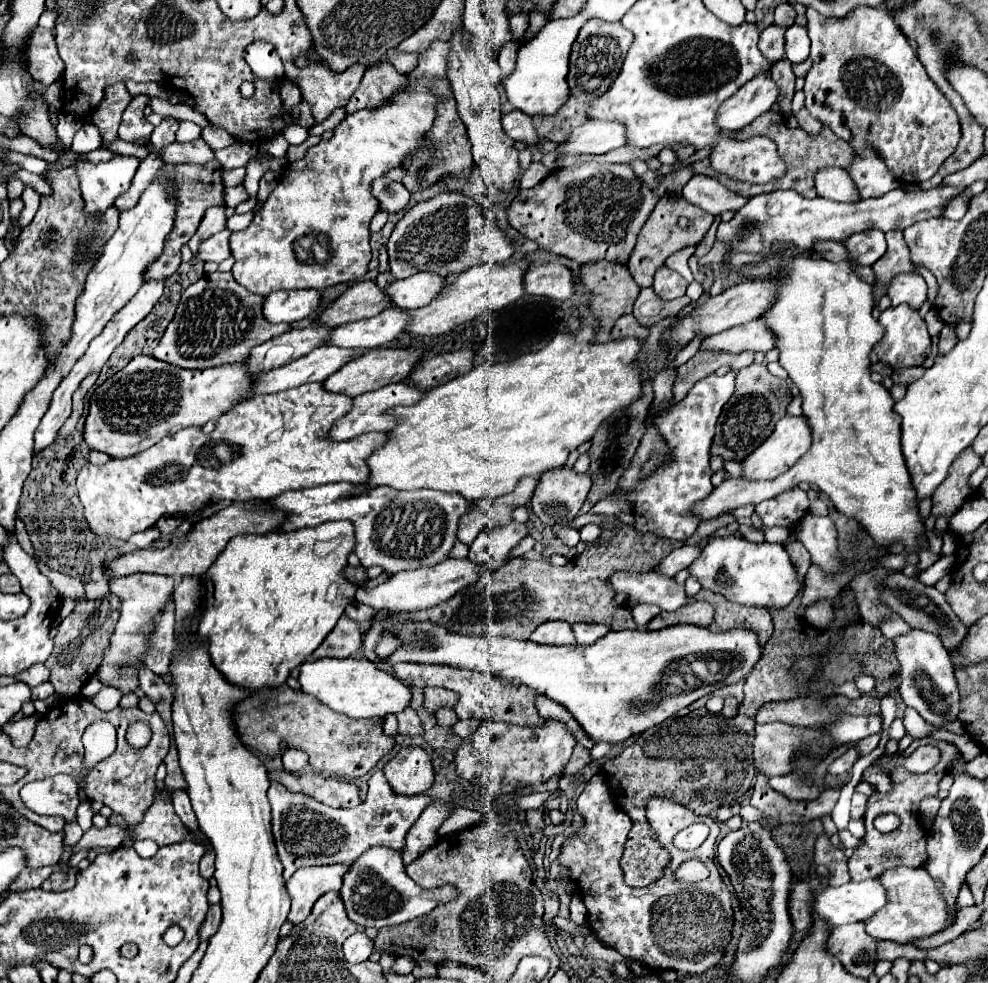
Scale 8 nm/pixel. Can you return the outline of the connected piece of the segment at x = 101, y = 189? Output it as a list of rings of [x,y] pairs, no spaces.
[[[83,156],[75,158],[75,170],[81,182],[85,214],[99,216],[107,208],[111,208],[113,202],[131,186],[137,166],[139,160],[129,156],[115,156],[99,164],[93,164]]]

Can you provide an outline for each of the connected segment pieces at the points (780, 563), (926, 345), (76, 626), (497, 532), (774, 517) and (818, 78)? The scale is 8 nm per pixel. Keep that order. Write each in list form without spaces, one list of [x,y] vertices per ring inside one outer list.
[[[739,534],[709,540],[699,560],[691,564],[689,572],[701,582],[703,588],[725,596],[729,602],[771,610],[787,608],[805,586],[803,578],[799,578],[787,550],[781,544],[753,544]]]
[[[889,308],[879,318],[887,330],[885,338],[875,346],[877,356],[891,368],[919,366],[931,348],[931,336],[925,320],[919,314],[901,314],[899,308]]]
[[[105,594],[99,600],[85,600],[79,602],[77,608],[59,624],[57,636],[55,636],[55,646],[51,656],[45,660],[45,666],[51,672],[51,684],[55,692],[61,696],[61,692],[79,692],[83,684],[95,674],[99,660],[103,658],[103,650],[109,644],[111,632],[115,630],[115,624],[119,620],[119,610],[121,610],[121,600],[115,594]]]
[[[511,522],[493,530],[485,530],[469,548],[469,558],[485,564],[491,572],[501,568],[509,560],[509,552],[515,544],[527,536],[527,526]]]
[[[791,488],[777,498],[763,500],[757,504],[755,512],[763,520],[763,526],[783,526],[795,530],[799,526],[801,516],[809,510],[809,498],[801,488]]]
[[[859,6],[843,20],[819,16],[807,8],[807,32],[811,38],[813,68],[805,76],[805,108],[813,118],[833,128],[833,132],[849,142],[853,148],[871,146],[881,152],[895,178],[903,184],[919,184],[929,180],[941,164],[953,154],[961,140],[961,126],[957,112],[935,82],[927,76],[915,50],[895,26],[895,20],[883,8]]]

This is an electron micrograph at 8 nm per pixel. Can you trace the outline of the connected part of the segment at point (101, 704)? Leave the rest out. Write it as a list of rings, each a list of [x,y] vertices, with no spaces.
[[[106,686],[102,688],[97,694],[88,697],[88,699],[99,710],[107,712],[118,706],[122,696],[123,694],[121,694],[121,691],[117,690],[117,688]]]

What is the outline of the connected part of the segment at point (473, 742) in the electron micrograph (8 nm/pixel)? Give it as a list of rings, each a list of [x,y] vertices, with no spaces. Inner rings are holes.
[[[483,722],[473,734],[463,738],[455,752],[455,772],[459,778],[481,786],[491,798],[507,796],[523,786],[537,786],[565,774],[575,738],[563,732],[563,724],[545,722],[543,728],[519,728],[507,722]]]

